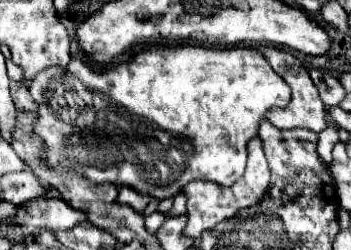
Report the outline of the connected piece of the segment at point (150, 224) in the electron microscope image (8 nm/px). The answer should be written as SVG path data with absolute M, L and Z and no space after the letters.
M154 210L152 214L148 214L146 216L146 228L148 228L148 232L154 234L164 224L166 218L168 218L168 214L166 212L160 212L160 210Z

